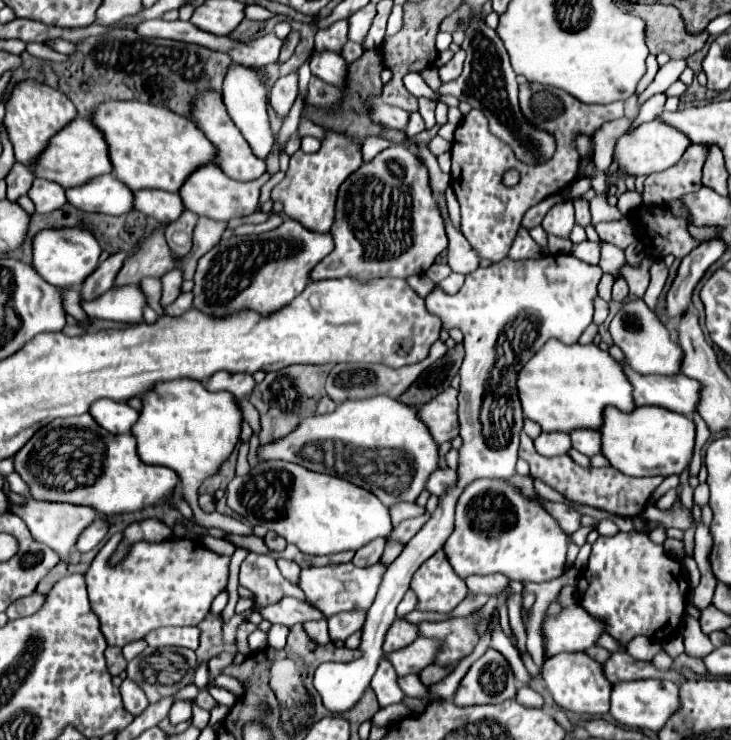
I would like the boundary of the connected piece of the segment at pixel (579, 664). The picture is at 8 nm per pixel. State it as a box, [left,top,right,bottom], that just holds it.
[542,652,612,716]

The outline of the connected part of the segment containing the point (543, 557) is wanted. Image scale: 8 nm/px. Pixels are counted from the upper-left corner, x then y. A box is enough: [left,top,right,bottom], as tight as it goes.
[446,480,568,582]

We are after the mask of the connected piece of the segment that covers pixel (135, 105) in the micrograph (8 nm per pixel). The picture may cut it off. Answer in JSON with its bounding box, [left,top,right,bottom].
[92,102,214,192]

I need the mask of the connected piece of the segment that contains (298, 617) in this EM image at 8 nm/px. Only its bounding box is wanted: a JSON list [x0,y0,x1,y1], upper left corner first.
[258,598,324,626]

